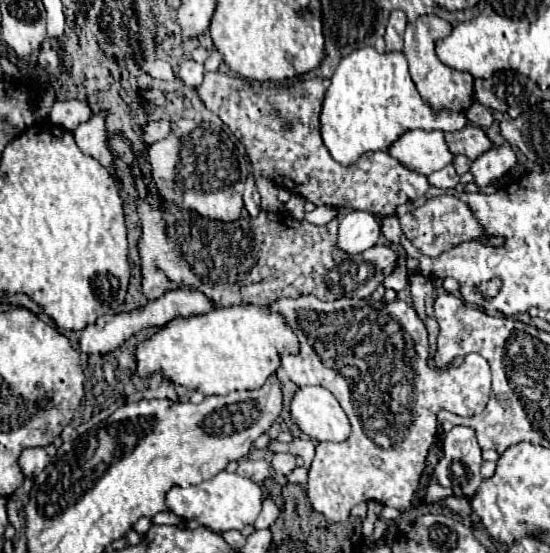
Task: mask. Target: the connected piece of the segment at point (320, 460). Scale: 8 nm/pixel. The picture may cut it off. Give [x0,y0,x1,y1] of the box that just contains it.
[271,295,491,521]

